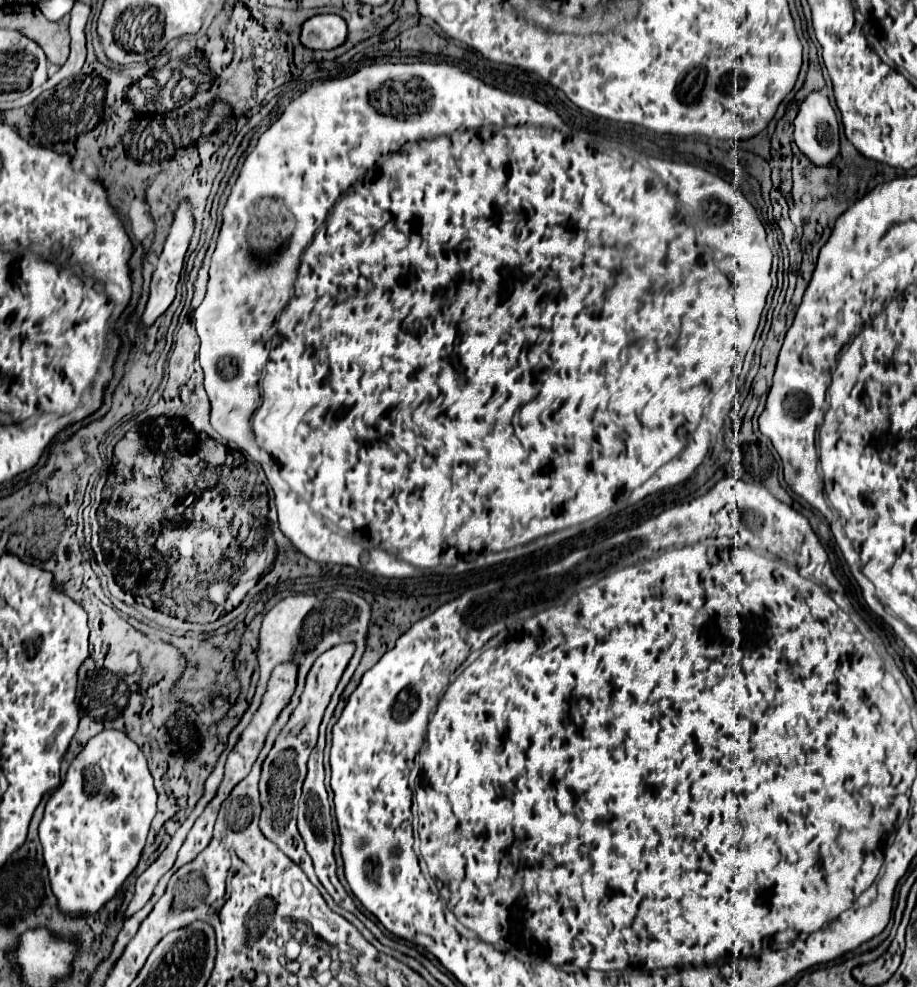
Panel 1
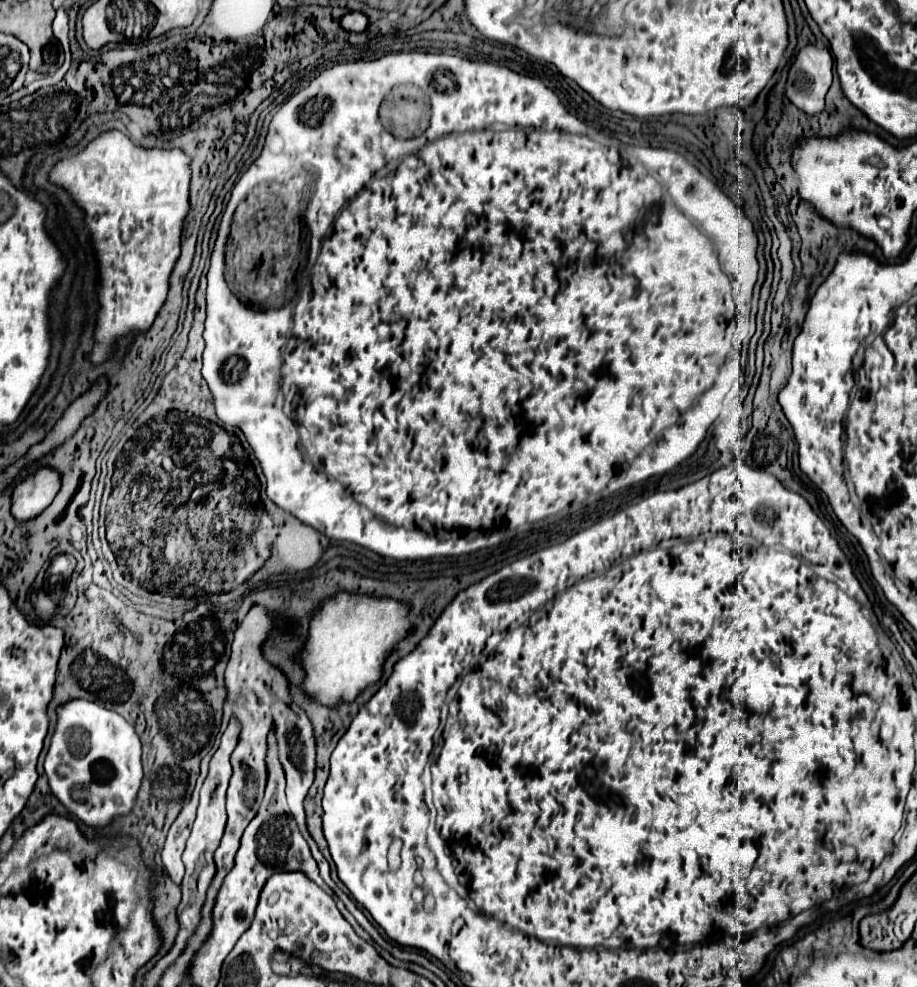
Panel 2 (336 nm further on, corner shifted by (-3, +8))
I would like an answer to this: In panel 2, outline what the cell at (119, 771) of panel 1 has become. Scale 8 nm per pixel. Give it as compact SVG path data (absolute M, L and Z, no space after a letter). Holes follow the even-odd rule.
M68 701L58 707L58 725L44 761L50 789L86 827L98 831L116 817L132 813L142 785L142 747L134 727L114 711L92 701Z

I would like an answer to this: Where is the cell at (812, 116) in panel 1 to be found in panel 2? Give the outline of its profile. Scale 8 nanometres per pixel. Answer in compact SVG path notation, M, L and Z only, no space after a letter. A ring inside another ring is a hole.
M806 45L790 67L786 97L804 113L824 111L824 99L832 85L832 57L828 49Z

